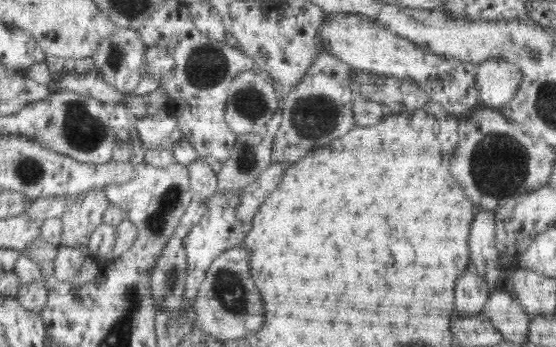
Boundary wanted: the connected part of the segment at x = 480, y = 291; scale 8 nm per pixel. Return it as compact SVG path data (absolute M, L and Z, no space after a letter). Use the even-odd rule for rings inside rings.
M466 271L456 281L456 315L480 314L483 312L491 292L478 273Z

